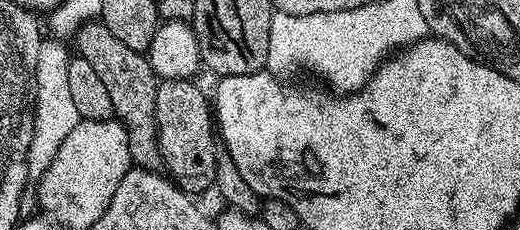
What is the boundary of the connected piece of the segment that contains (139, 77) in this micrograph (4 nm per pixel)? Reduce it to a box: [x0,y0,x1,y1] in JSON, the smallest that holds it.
[74,21,162,172]

